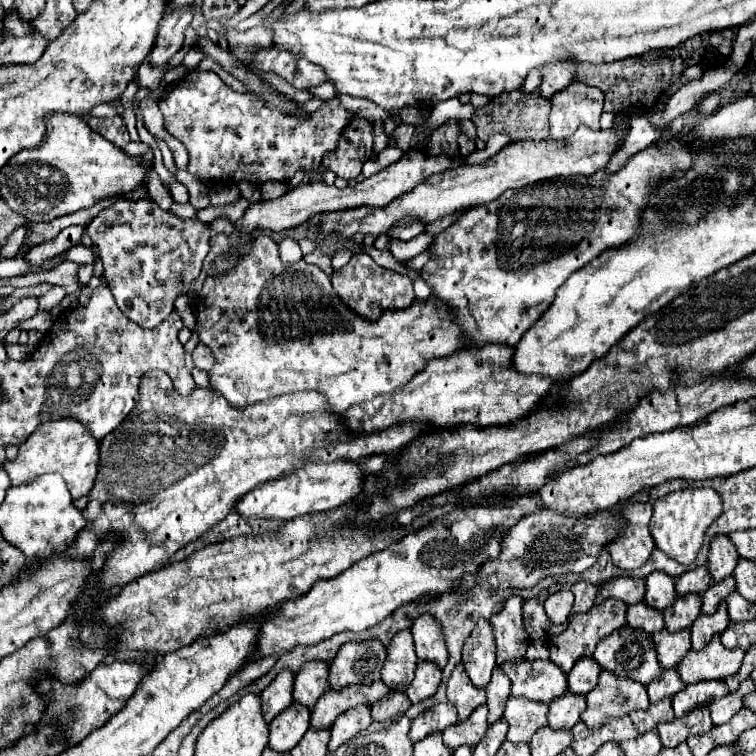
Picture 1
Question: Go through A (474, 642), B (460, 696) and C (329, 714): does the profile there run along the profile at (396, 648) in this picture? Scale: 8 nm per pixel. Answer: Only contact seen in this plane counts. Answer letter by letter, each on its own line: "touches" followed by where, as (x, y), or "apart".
A: apart
B: apart
C: touches (386, 684)

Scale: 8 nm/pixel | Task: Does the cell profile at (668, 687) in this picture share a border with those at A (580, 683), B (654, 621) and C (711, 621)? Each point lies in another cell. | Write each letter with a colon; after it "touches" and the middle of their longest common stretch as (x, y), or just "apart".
A: apart
B: apart
C: apart

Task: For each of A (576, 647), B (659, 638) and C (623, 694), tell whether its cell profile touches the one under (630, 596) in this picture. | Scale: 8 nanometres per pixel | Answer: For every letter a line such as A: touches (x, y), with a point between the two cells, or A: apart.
A: touches (612, 597)
B: apart
C: apart

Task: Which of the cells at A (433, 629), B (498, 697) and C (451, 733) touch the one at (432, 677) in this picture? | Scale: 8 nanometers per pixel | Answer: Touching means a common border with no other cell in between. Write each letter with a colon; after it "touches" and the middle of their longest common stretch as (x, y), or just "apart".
A: touches (431, 662)
B: apart
C: apart

